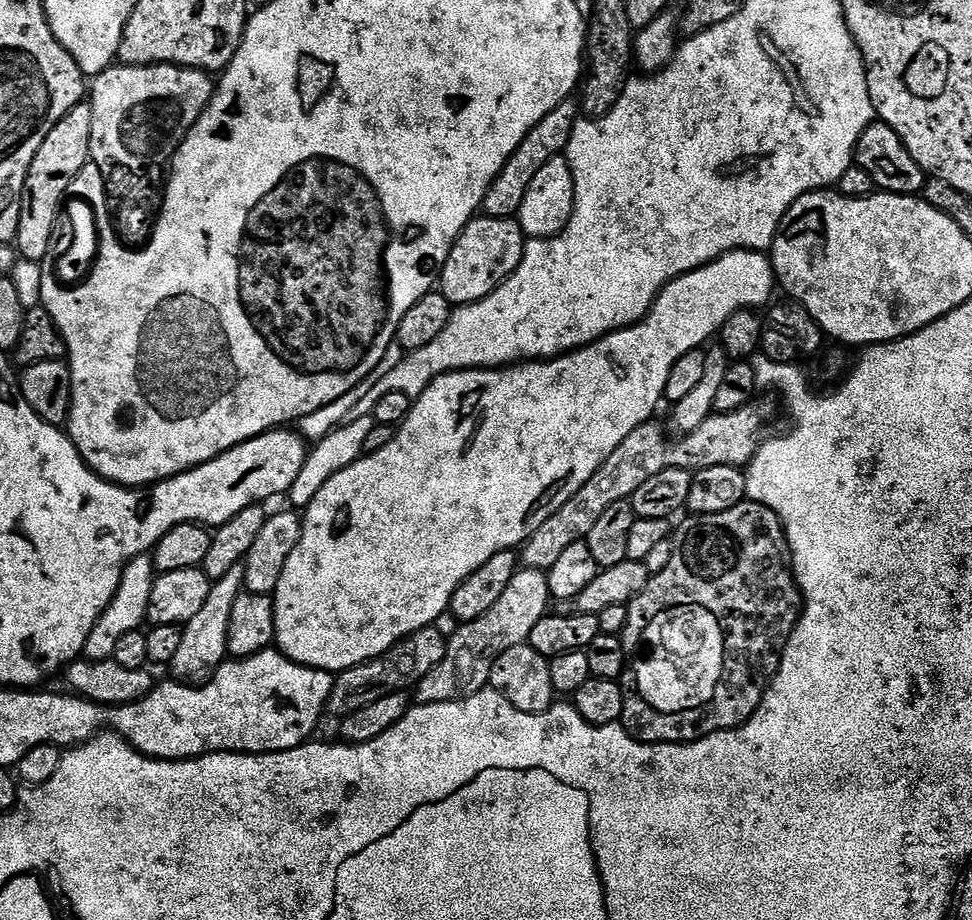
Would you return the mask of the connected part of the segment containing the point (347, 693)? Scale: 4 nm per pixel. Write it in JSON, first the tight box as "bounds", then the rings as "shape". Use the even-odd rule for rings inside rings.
{"bounds":[327,626,449,718],"shape":[[[429,626],[402,638],[380,656],[347,668],[333,679],[327,711],[333,712],[336,718],[343,718],[354,714],[354,710],[362,710],[362,706],[370,706],[370,702],[378,702],[378,698],[386,698],[386,694],[415,689],[420,680],[446,658],[448,641],[449,637],[438,634],[436,627]]]}

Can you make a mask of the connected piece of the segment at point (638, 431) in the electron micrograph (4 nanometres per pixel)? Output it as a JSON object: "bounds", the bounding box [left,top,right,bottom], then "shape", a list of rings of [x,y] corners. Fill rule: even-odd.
{"bounds":[522,402,764,570],"shape":[[[753,402],[733,412],[717,412],[702,422],[697,429],[688,435],[681,435],[678,440],[667,440],[662,429],[656,422],[640,424],[632,431],[630,438],[602,462],[602,466],[574,494],[561,506],[557,512],[552,512],[538,530],[534,530],[532,537],[524,541],[522,553],[522,564],[525,568],[538,568],[547,570],[558,562],[558,558],[571,544],[579,544],[587,541],[590,529],[602,513],[610,510],[614,502],[627,500],[632,497],[634,490],[646,482],[646,478],[654,478],[667,468],[686,468],[695,470],[698,468],[709,468],[710,466],[734,466],[743,469],[752,461],[752,455],[762,443],[760,431],[764,428],[764,412]]]}

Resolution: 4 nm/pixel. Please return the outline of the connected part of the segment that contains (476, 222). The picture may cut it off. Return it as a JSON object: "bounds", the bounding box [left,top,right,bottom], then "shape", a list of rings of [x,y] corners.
{"bounds":[438,215,526,304],"shape":[[[481,215],[472,219],[452,244],[444,267],[440,269],[438,290],[449,304],[477,304],[486,298],[522,262],[526,237],[515,219],[499,220],[493,216]]]}

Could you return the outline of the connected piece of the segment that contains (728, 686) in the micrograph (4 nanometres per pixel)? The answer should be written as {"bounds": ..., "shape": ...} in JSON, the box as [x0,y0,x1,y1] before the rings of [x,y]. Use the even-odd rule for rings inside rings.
{"bounds":[620,498,802,744],"shape":[[[745,498],[738,506],[730,506],[730,510],[722,510],[718,514],[695,514],[687,517],[680,525],[675,525],[670,536],[670,555],[665,559],[664,569],[649,579],[647,586],[638,593],[628,605],[626,626],[620,636],[624,647],[626,667],[622,677],[624,694],[623,727],[629,736],[641,740],[643,744],[690,744],[694,740],[701,740],[715,732],[724,732],[727,728],[739,728],[745,724],[756,712],[760,700],[767,690],[769,681],[776,675],[780,665],[780,656],[788,644],[790,634],[800,621],[802,611],[802,597],[796,586],[796,578],[792,570],[792,561],[788,551],[788,539],[784,528],[780,525],[778,514],[761,504]]]}

